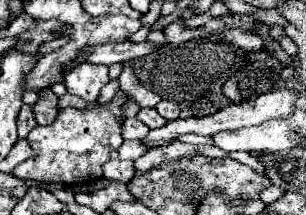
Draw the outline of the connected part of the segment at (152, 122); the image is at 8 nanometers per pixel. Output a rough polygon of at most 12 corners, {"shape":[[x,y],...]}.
{"shape":[[141,109],[137,119],[149,129],[167,123],[157,109]]}

